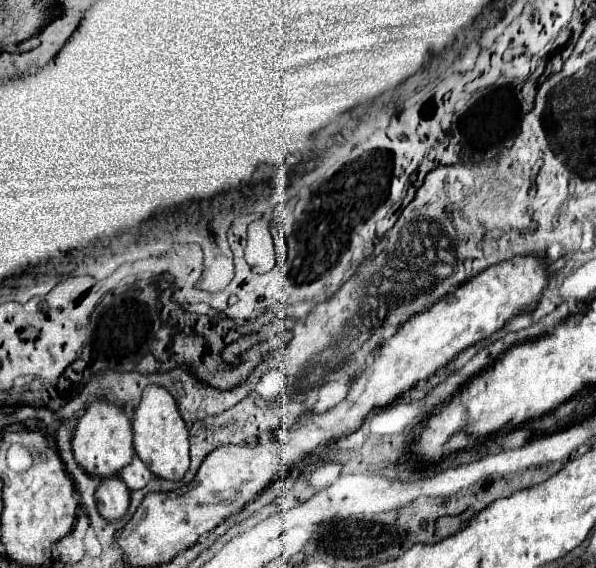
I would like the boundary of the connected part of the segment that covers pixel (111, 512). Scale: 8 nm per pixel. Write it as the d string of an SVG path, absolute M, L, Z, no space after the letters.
M120 476L102 478L100 486L96 488L96 504L98 512L108 520L118 520L124 516L130 504L130 490L120 480Z

